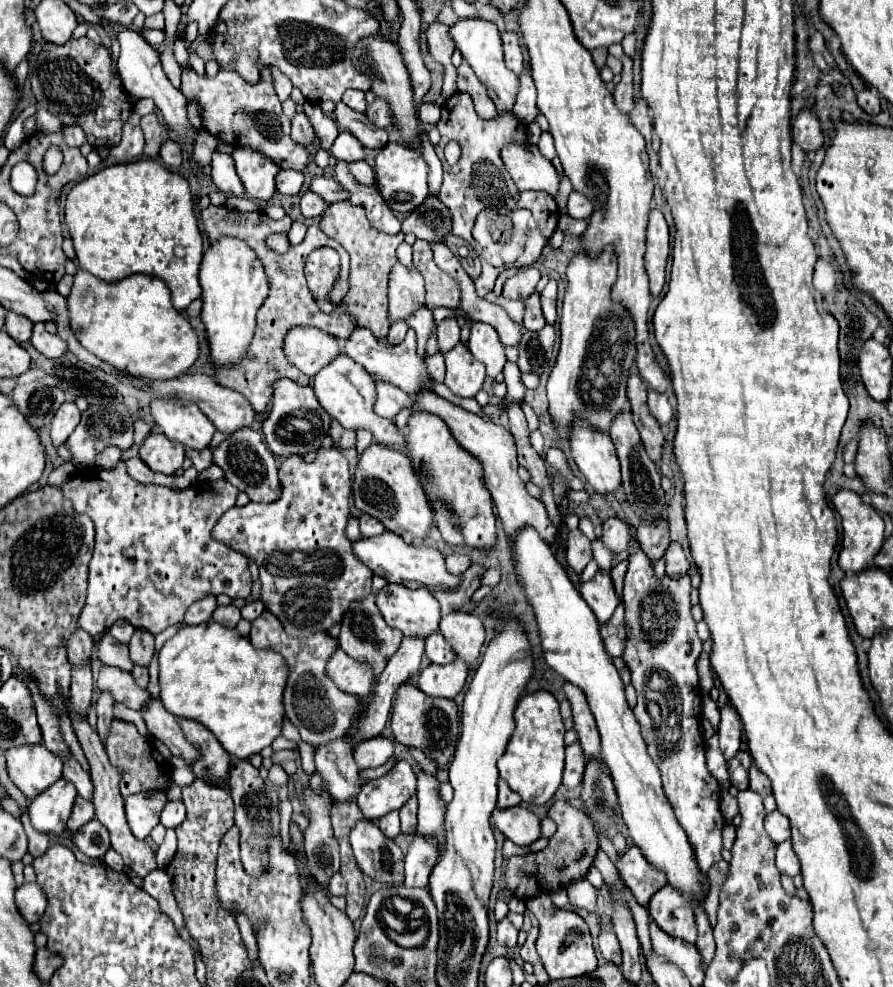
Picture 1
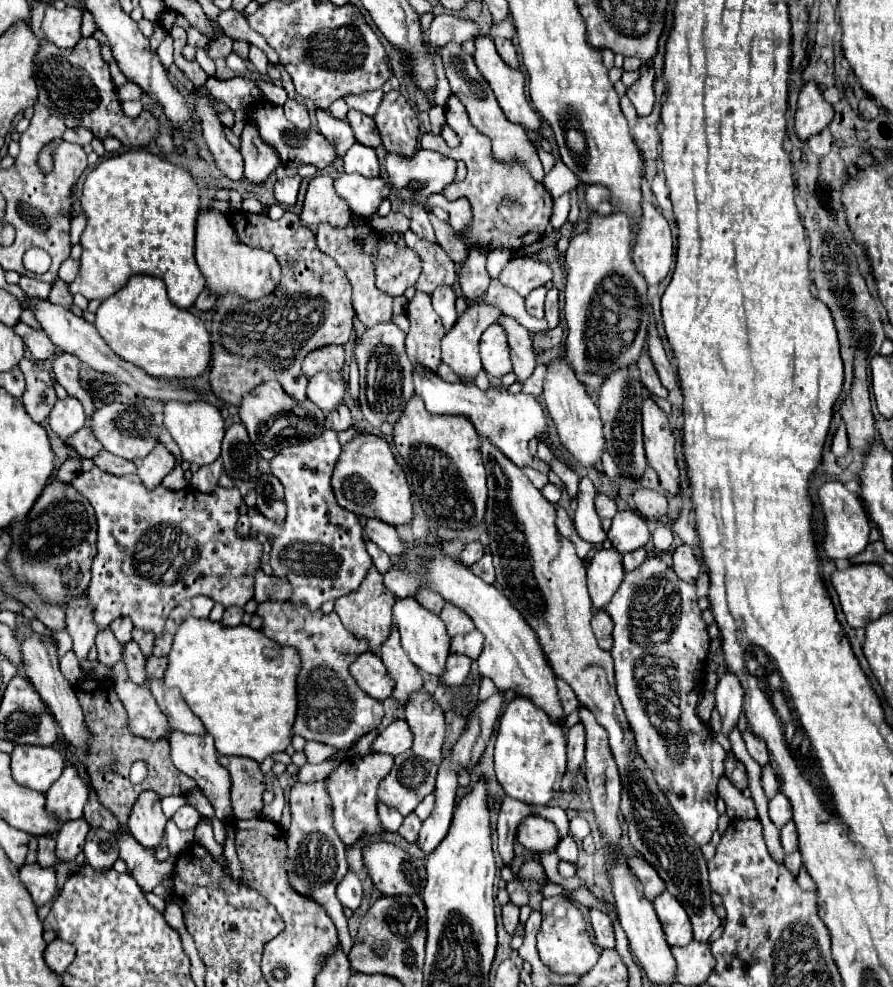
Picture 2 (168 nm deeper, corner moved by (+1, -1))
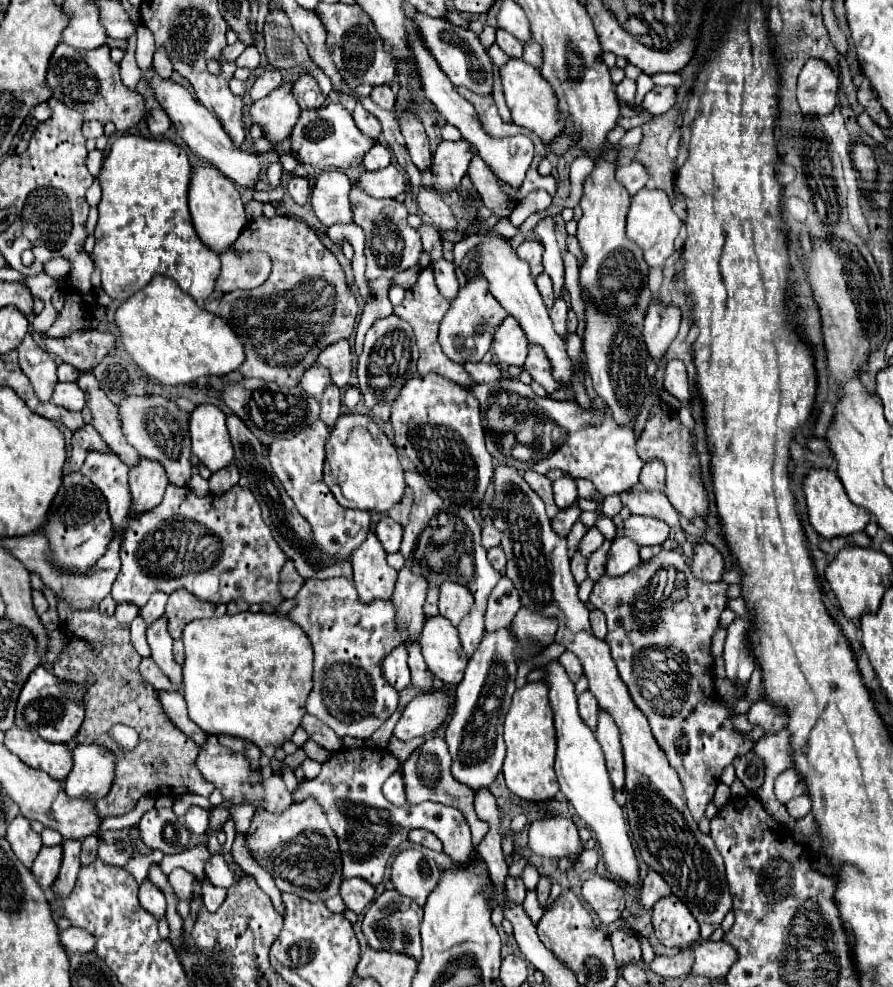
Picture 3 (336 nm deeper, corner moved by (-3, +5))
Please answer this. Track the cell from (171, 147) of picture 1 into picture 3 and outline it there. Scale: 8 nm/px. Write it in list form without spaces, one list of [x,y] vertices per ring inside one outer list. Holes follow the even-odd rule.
[[[156,108],[156,110],[150,110],[148,114],[148,128],[154,136],[158,134],[166,134],[170,130],[170,118],[164,114],[164,110]]]

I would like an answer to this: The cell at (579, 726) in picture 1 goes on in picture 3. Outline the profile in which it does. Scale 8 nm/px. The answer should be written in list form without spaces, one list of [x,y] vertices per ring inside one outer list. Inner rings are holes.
[[[598,710],[598,728],[594,734],[596,734],[598,744],[602,746],[604,756],[606,756],[606,768],[608,768],[612,786],[614,786],[614,790],[620,790],[624,786],[622,746],[620,746],[620,736],[618,736],[616,724],[604,710]]]

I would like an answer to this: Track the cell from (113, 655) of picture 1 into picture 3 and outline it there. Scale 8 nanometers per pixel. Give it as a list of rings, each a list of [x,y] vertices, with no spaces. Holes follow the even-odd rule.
[[[142,658],[138,670],[140,670],[142,678],[148,684],[152,684],[156,690],[178,690],[178,692],[182,690],[182,686],[172,686],[172,682],[168,682],[168,678],[164,678],[164,674],[160,674],[160,670],[152,662],[152,658]]]

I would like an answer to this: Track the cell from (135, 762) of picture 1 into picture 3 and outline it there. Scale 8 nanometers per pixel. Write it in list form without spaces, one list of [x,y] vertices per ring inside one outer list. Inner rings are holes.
[[[58,602],[58,612],[60,612],[60,628],[62,632],[68,636],[70,644],[68,650],[58,658],[58,662],[54,662],[52,670],[54,674],[62,680],[68,682],[70,686],[78,686],[82,684],[90,674],[96,676],[94,684],[90,684],[84,694],[82,694],[82,704],[84,704],[84,720],[82,726],[76,734],[76,742],[90,742],[90,744],[100,744],[106,746],[106,750],[110,750],[114,754],[114,764],[116,764],[116,774],[114,774],[114,782],[110,792],[94,802],[96,814],[100,818],[108,818],[108,816],[124,816],[130,810],[134,810],[136,802],[142,796],[182,796],[182,794],[200,794],[200,796],[210,796],[214,792],[214,786],[210,782],[204,780],[204,776],[200,774],[200,770],[194,766],[196,754],[198,754],[198,746],[186,738],[180,730],[176,730],[176,726],[172,726],[172,722],[168,722],[168,718],[164,718],[164,712],[160,710],[160,706],[156,706],[156,690],[152,686],[148,686],[140,674],[138,674],[138,664],[140,664],[140,654],[132,648],[130,644],[130,628],[116,622],[116,618],[106,618],[98,612],[98,608],[92,608],[90,612],[82,612],[82,610],[72,610],[70,606]],[[114,724],[126,724],[130,728],[134,728],[140,736],[140,744],[132,750],[126,752],[122,748],[110,748],[110,738],[108,738],[108,730]]]

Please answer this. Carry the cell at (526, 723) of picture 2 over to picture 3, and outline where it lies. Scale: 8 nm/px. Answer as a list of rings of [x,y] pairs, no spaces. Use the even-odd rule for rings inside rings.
[[[528,682],[524,688],[514,692],[512,706],[504,722],[504,778],[510,792],[524,800],[550,800],[558,794],[558,782],[554,774],[556,756],[556,732],[552,720],[552,708],[548,702],[548,686],[544,682]]]

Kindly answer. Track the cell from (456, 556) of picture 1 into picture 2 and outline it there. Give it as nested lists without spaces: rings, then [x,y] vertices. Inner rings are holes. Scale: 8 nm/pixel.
[[[470,542],[470,544],[464,548],[464,552],[462,552],[462,562],[464,562],[466,566],[472,566],[474,562],[478,562],[478,560],[484,556],[484,552],[486,552],[486,548],[484,548],[480,542]]]

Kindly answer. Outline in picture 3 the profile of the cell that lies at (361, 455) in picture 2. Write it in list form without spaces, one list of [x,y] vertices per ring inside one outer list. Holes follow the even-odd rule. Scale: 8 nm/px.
[[[344,414],[332,428],[326,446],[324,482],[344,508],[388,512],[400,504],[406,482],[394,444],[380,432],[376,422],[362,414]]]

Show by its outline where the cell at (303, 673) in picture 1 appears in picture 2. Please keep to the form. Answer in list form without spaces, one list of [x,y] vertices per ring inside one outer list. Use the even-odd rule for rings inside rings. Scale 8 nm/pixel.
[[[286,600],[286,602],[264,602],[258,606],[256,614],[264,620],[262,632],[268,638],[276,640],[282,646],[296,646],[302,656],[302,670],[298,674],[298,716],[294,724],[294,734],[300,734],[304,740],[316,740],[316,742],[334,746],[338,750],[344,750],[344,748],[350,748],[358,738],[362,738],[370,730],[378,728],[384,716],[382,702],[368,696],[356,684],[356,680],[352,680],[352,674],[350,674],[352,660],[356,660],[356,656],[366,654],[368,644],[364,644],[364,640],[356,640],[356,636],[352,636],[344,628],[336,612],[330,612],[330,614],[324,614],[322,610],[308,612],[306,604],[296,604]]]

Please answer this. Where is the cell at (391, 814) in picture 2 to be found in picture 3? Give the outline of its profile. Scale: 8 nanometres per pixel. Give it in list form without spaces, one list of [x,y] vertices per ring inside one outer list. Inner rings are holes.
[[[400,770],[394,772],[386,782],[384,782],[384,796],[388,802],[392,802],[394,806],[404,806],[406,798],[404,798],[404,782],[400,778]]]

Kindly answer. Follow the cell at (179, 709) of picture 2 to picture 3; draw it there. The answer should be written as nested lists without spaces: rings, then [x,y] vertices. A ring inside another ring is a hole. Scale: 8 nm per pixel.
[[[162,616],[156,624],[148,626],[146,630],[148,636],[148,644],[152,648],[152,660],[156,662],[156,666],[174,682],[180,684],[182,682],[182,668],[174,662],[172,658],[172,638],[166,630],[166,618]]]

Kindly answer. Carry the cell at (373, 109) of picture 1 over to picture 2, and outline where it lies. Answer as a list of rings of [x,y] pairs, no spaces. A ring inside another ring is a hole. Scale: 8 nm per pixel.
[[[388,92],[374,120],[386,152],[400,156],[416,154],[420,140],[420,120],[402,92]]]

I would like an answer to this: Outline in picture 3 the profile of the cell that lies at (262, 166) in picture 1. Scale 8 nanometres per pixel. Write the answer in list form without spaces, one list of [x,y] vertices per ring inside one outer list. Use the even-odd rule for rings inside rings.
[[[282,84],[278,90],[270,92],[262,100],[256,100],[250,110],[248,118],[252,124],[262,128],[262,136],[276,148],[290,136],[292,122],[298,118],[300,108],[292,98],[292,86]]]

